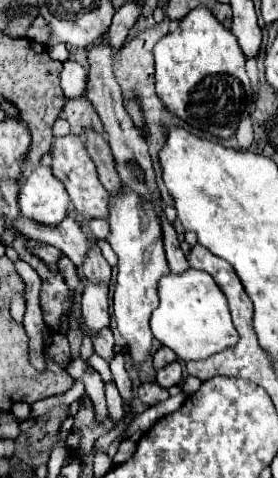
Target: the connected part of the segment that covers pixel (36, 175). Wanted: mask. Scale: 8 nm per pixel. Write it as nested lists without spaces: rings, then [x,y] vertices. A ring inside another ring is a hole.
[[[39,165],[23,181],[19,191],[21,215],[43,225],[57,225],[69,213],[69,207],[69,195],[49,167]]]

